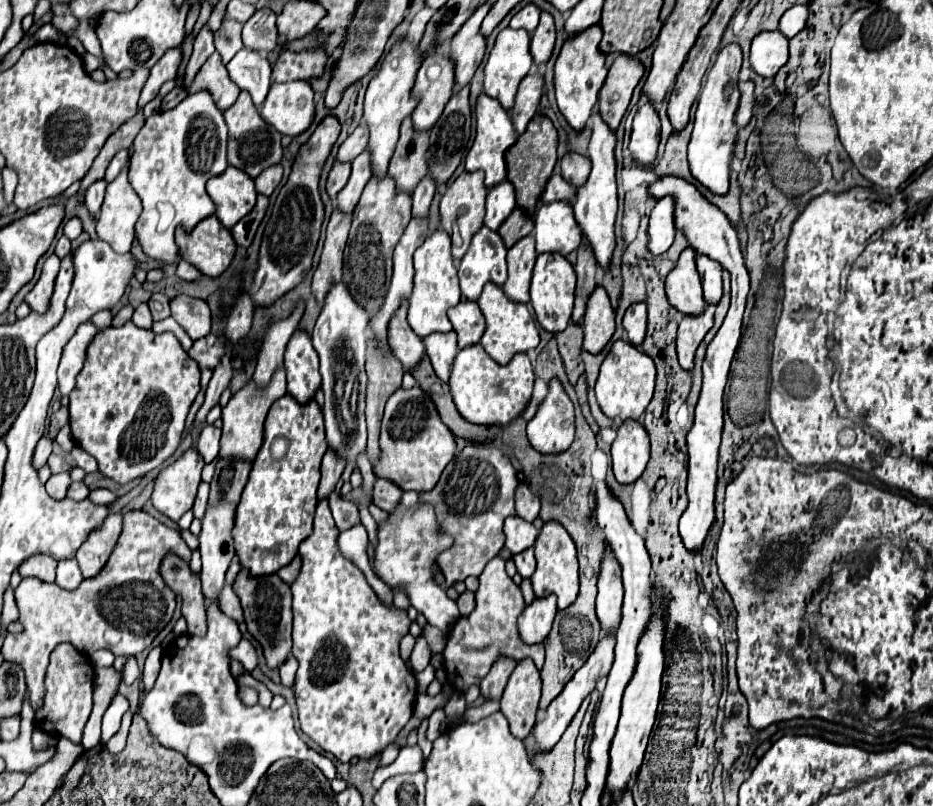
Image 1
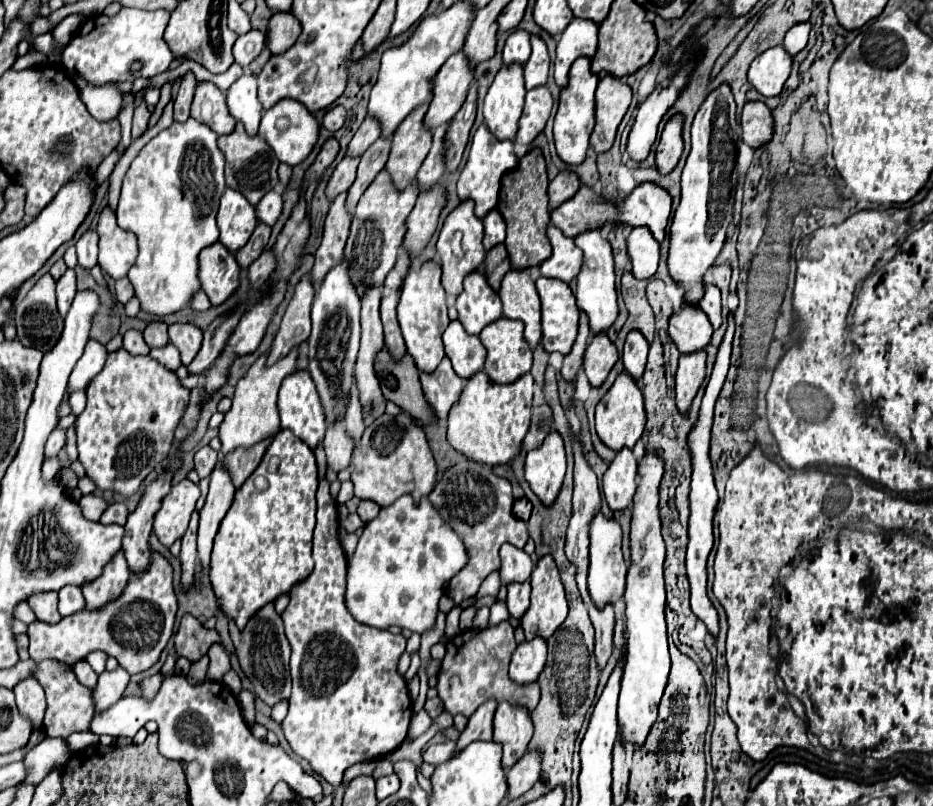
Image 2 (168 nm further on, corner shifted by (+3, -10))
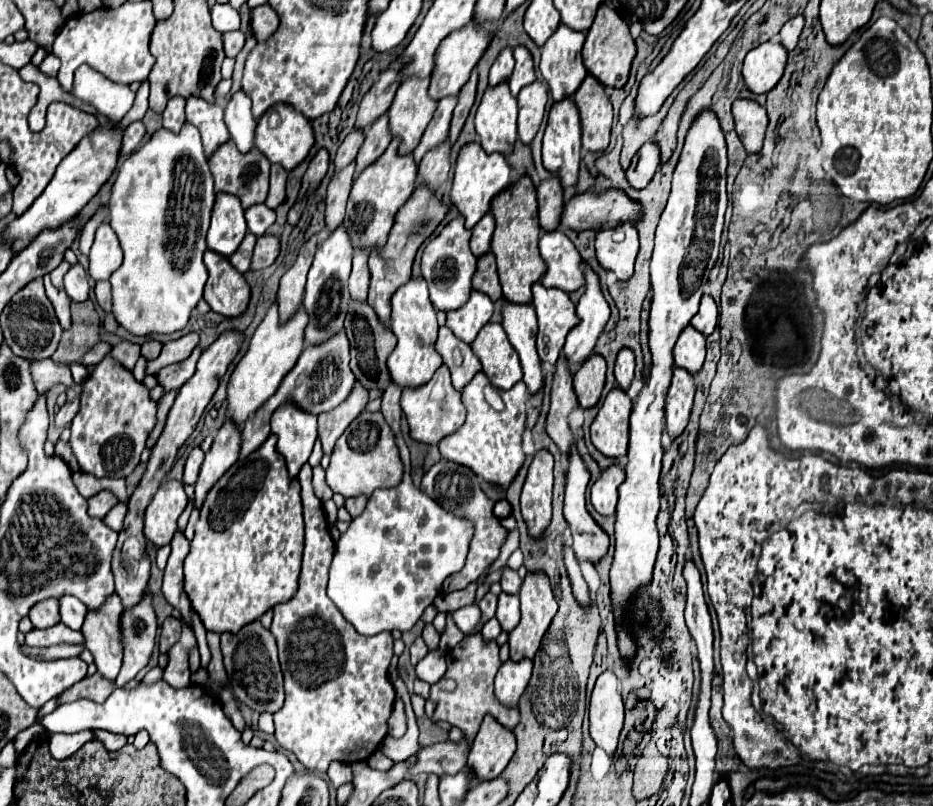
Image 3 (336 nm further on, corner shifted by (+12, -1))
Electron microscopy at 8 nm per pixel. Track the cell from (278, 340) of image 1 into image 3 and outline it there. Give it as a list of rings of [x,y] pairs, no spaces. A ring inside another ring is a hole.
[[[313,235],[311,239],[307,239],[303,243],[303,247],[299,249],[299,255],[293,263],[293,267],[281,277],[281,285],[279,285],[279,317],[281,321],[289,319],[297,307],[303,301],[303,293],[305,293],[305,281],[307,281],[307,273],[317,249],[317,235]]]

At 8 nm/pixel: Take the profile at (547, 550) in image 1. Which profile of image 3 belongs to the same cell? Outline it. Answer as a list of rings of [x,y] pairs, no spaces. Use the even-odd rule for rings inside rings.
[[[527,573],[527,577],[523,579],[521,591],[519,591],[519,599],[521,599],[521,621],[519,625],[509,633],[509,649],[511,649],[511,661],[521,661],[521,659],[533,659],[541,639],[545,635],[545,631],[551,625],[551,619],[557,613],[557,601],[553,597],[549,579],[545,575],[537,575],[537,573]]]

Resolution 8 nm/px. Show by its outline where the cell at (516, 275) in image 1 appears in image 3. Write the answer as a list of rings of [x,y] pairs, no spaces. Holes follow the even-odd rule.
[[[507,303],[503,307],[503,329],[519,355],[523,367],[523,383],[527,385],[529,395],[535,395],[543,387],[543,373],[541,361],[535,349],[537,337],[537,317],[533,307],[529,305],[515,305]]]

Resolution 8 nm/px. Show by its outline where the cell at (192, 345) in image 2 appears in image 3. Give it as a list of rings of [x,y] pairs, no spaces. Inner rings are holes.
[[[189,333],[189,335],[185,335],[185,337],[177,339],[177,341],[171,341],[171,343],[163,345],[161,355],[147,365],[147,375],[155,375],[159,369],[163,369],[167,365],[185,361],[193,353],[193,349],[197,345],[199,345],[199,335],[197,333]]]

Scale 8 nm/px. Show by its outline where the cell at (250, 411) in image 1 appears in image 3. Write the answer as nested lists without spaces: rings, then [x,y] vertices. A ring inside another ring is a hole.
[[[277,301],[267,309],[265,319],[253,333],[249,347],[241,361],[237,363],[235,371],[231,373],[229,387],[227,387],[227,417],[233,419],[237,425],[245,423],[279,387],[281,379],[293,369],[297,363],[301,351],[303,351],[303,335],[305,327],[309,323],[309,317],[305,315],[305,307],[301,305],[295,315],[281,323],[279,321],[279,311],[277,311]]]

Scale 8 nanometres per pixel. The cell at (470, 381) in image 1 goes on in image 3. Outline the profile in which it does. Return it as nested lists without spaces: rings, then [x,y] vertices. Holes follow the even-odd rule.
[[[477,373],[473,381],[463,389],[463,405],[467,407],[467,419],[459,431],[445,437],[439,443],[441,457],[447,461],[455,461],[459,465],[469,467],[475,475],[483,477],[483,481],[507,491],[513,479],[517,477],[521,465],[525,463],[525,453],[521,449],[521,435],[525,431],[527,417],[527,387],[519,381],[511,391],[501,391],[501,399],[505,401],[503,411],[495,411],[487,405],[483,397],[483,387],[487,385],[487,377]]]

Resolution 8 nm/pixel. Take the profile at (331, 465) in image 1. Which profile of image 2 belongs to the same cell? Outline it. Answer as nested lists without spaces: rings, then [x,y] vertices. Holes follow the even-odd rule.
[[[342,422],[326,430],[324,438],[324,450],[328,456],[328,466],[334,472],[340,472],[350,466],[350,456],[352,456],[352,440],[346,436],[346,428]]]

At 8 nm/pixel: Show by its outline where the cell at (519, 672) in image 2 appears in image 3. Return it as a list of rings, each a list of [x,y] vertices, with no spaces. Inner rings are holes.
[[[523,659],[519,663],[507,661],[499,667],[495,677],[495,697],[505,707],[517,707],[519,697],[523,695],[527,681],[531,677],[533,663],[529,659]]]

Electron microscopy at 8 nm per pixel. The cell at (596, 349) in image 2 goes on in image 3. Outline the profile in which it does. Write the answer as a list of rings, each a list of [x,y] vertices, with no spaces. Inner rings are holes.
[[[591,355],[583,367],[573,375],[575,393],[579,399],[579,407],[591,409],[597,405],[603,385],[605,385],[605,359],[601,355]]]

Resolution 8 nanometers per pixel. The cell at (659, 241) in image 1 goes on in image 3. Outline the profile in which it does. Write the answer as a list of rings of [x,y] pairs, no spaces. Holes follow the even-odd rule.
[[[619,223],[613,229],[597,229],[595,255],[603,269],[613,271],[619,281],[633,275],[633,265],[639,249],[637,229],[631,223]]]

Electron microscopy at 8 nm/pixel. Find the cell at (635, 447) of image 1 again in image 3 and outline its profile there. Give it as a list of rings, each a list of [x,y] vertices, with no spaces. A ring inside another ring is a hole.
[[[611,465],[601,473],[601,477],[591,487],[591,505],[599,515],[615,515],[617,489],[625,481],[625,471],[617,465]]]

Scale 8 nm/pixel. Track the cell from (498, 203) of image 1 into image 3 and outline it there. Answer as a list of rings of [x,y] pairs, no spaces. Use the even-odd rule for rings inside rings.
[[[487,213],[487,215],[473,227],[471,249],[473,249],[473,255],[475,255],[475,257],[481,257],[481,255],[489,253],[493,229],[495,229],[495,221],[493,221],[493,215],[491,215],[491,213]]]

